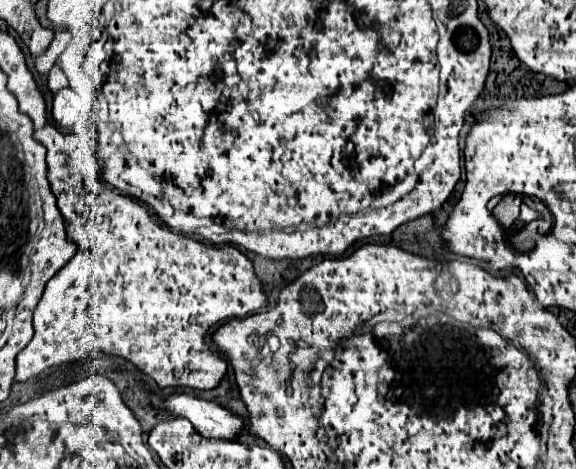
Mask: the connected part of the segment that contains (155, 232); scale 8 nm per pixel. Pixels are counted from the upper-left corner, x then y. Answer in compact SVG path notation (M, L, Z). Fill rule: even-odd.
M50 126L48 128L40 128L34 132L34 138L38 142L42 142L48 148L48 182L52 188L52 194L56 196L58 208L66 220L66 228L68 228L68 238L78 246L76 256L46 284L44 296L40 300L40 304L34 310L34 338L32 342L18 354L16 358L16 382L26 382L38 374L42 374L44 370L52 368L52 366L60 366L60 364L68 364L74 362L82 362L92 360L99 354L106 356L114 356L114 358L122 358L132 362L142 374L150 376L158 388L168 388L168 386L186 386L186 388L196 388L196 390L212 390L220 384L220 380L224 378L228 364L224 360L224 356L220 356L216 350L212 350L212 346L208 344L208 328L212 328L214 324L222 322L222 320L230 320L230 318L240 318L240 316L248 316L254 314L256 310L264 308L268 304L268 296L264 292L264 286L260 282L260 278L254 272L252 262L236 248L236 246L212 246L212 244L204 244L198 240L192 240L184 234L172 232L170 228L164 228L160 224L156 224L150 214L148 208L142 206L140 202L120 194L120 192L106 192L104 184L100 180L100 170L98 170L98 160L96 160L96 140L94 138L80 138L76 134L62 134L58 128Z

